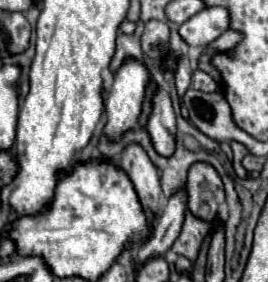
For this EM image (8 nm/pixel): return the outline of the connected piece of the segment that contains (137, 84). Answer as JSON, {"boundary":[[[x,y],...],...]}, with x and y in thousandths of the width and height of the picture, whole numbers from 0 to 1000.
{"boundary":[[[466,213],[466,227],[429,255],[429,291],[399,348],[392,475],[407,489],[429,496],[511,440],[549,284],[556,248],[511,213]]]}

